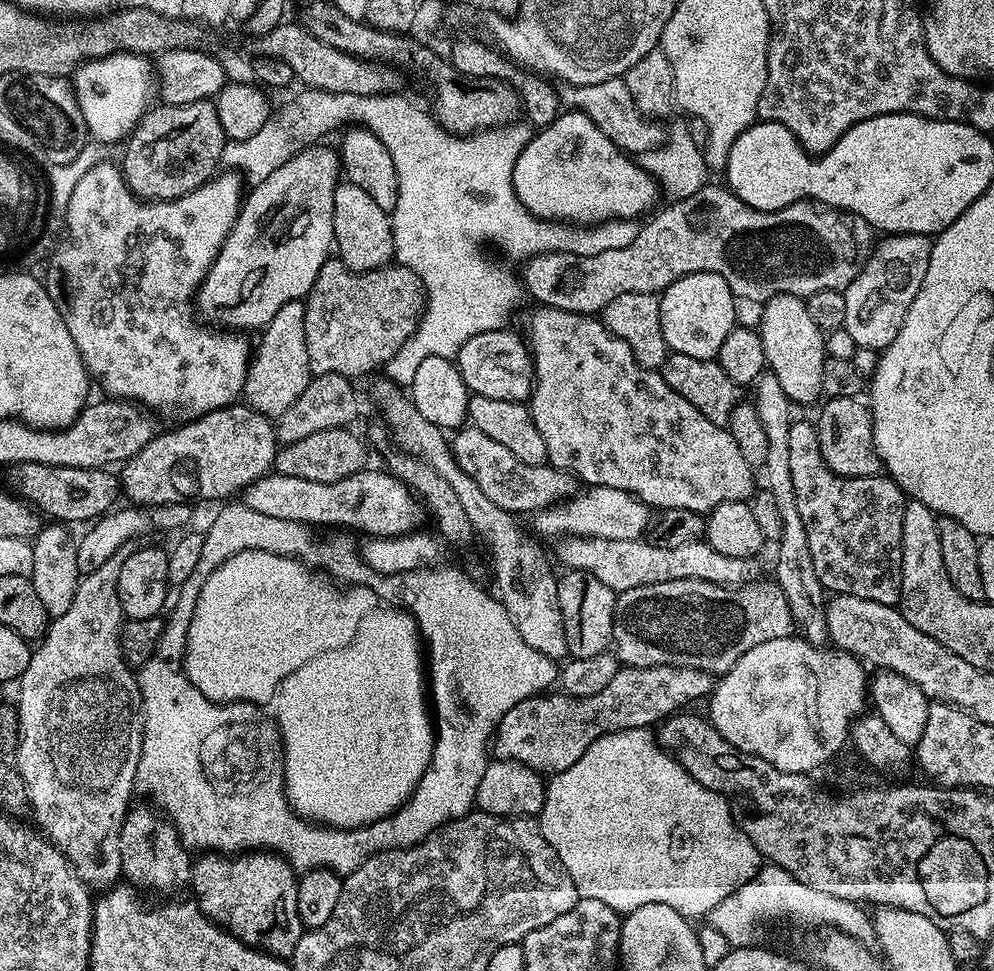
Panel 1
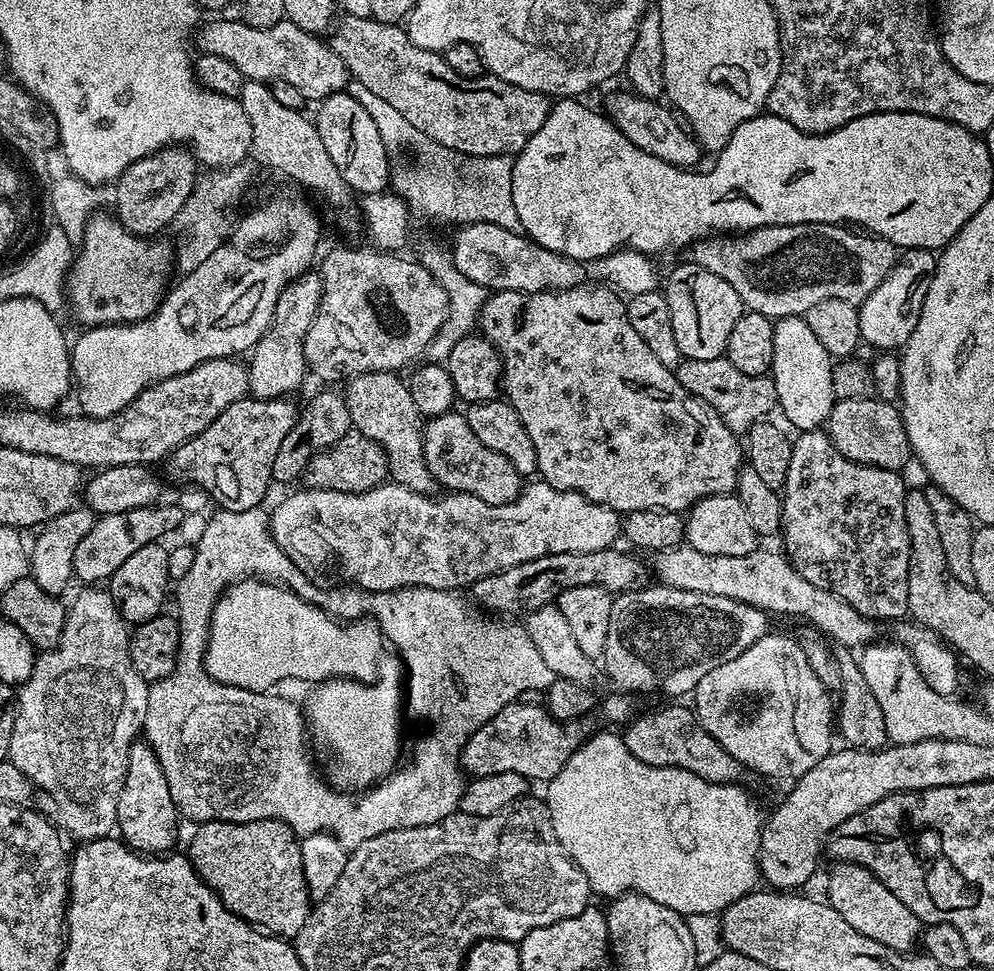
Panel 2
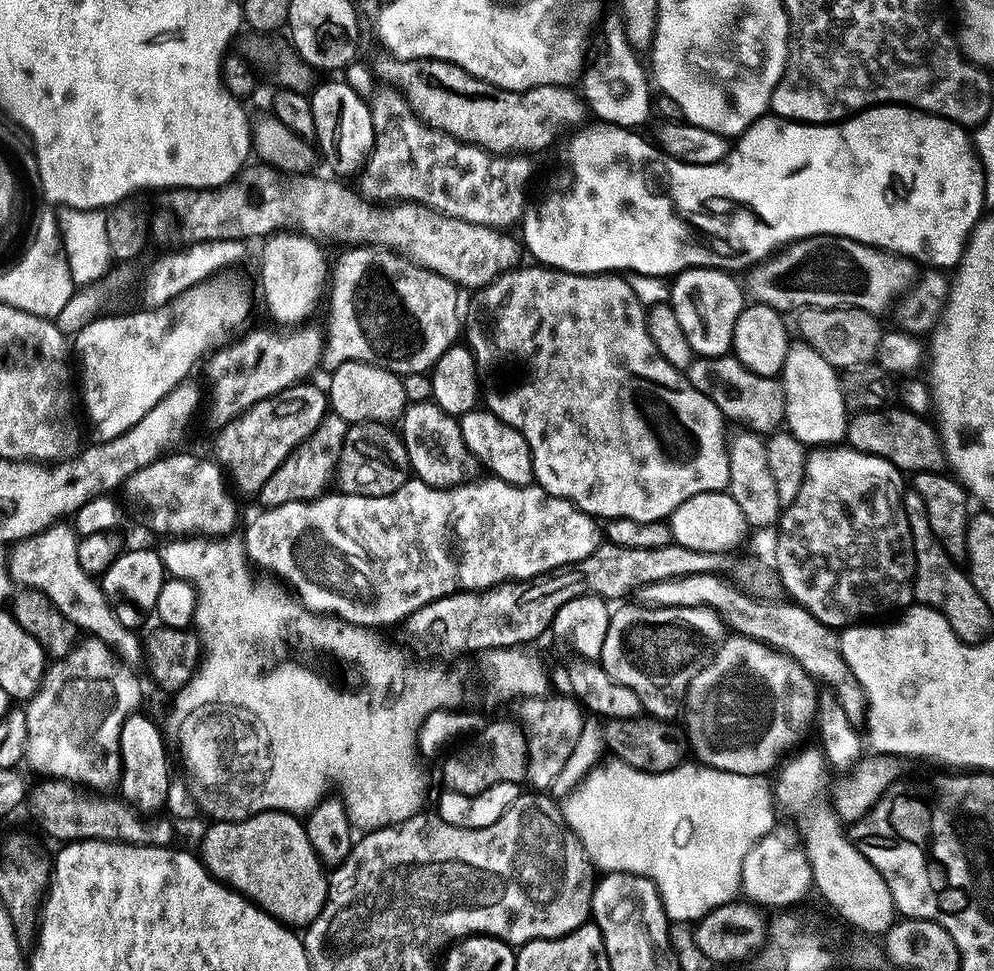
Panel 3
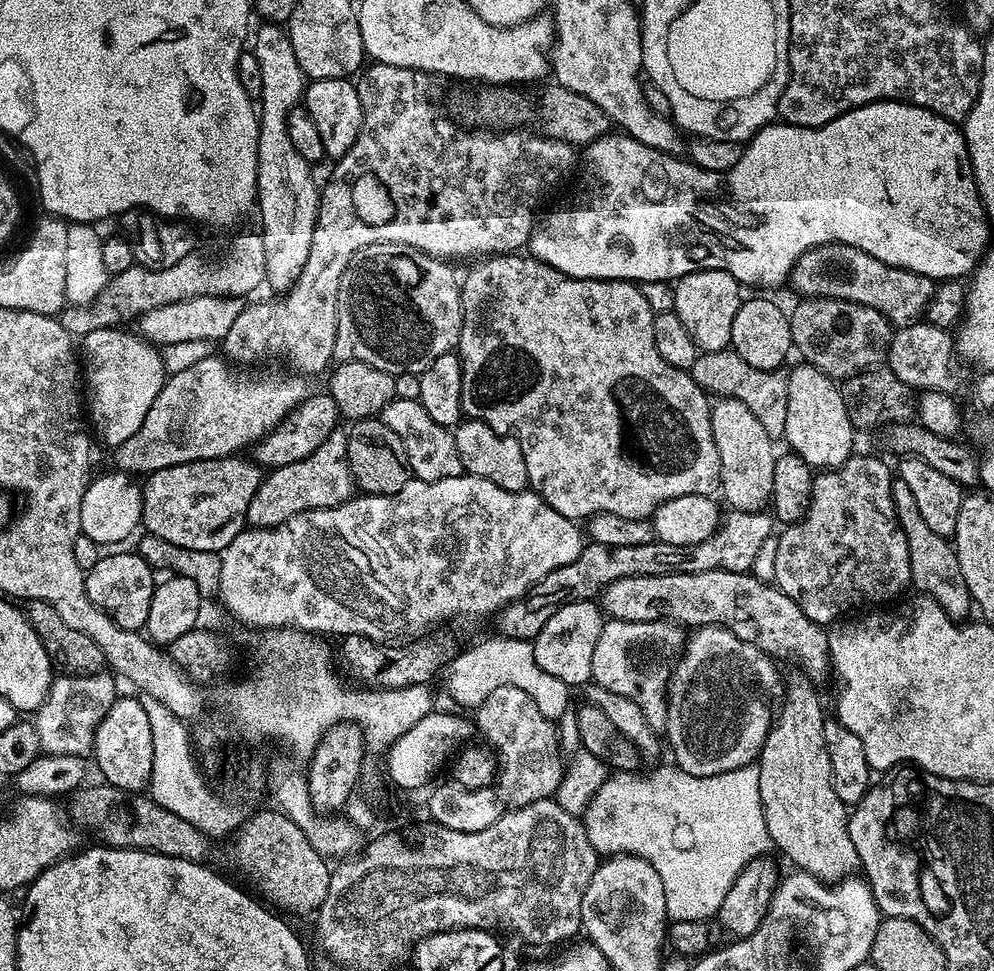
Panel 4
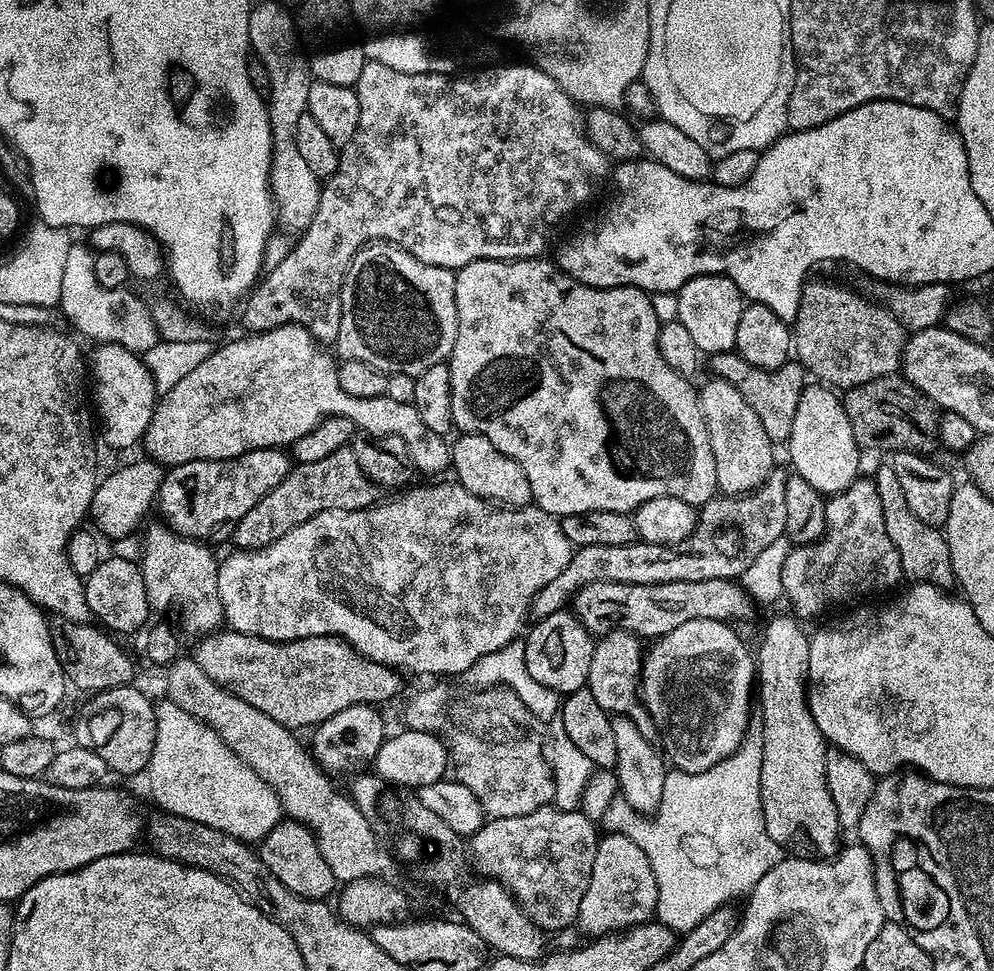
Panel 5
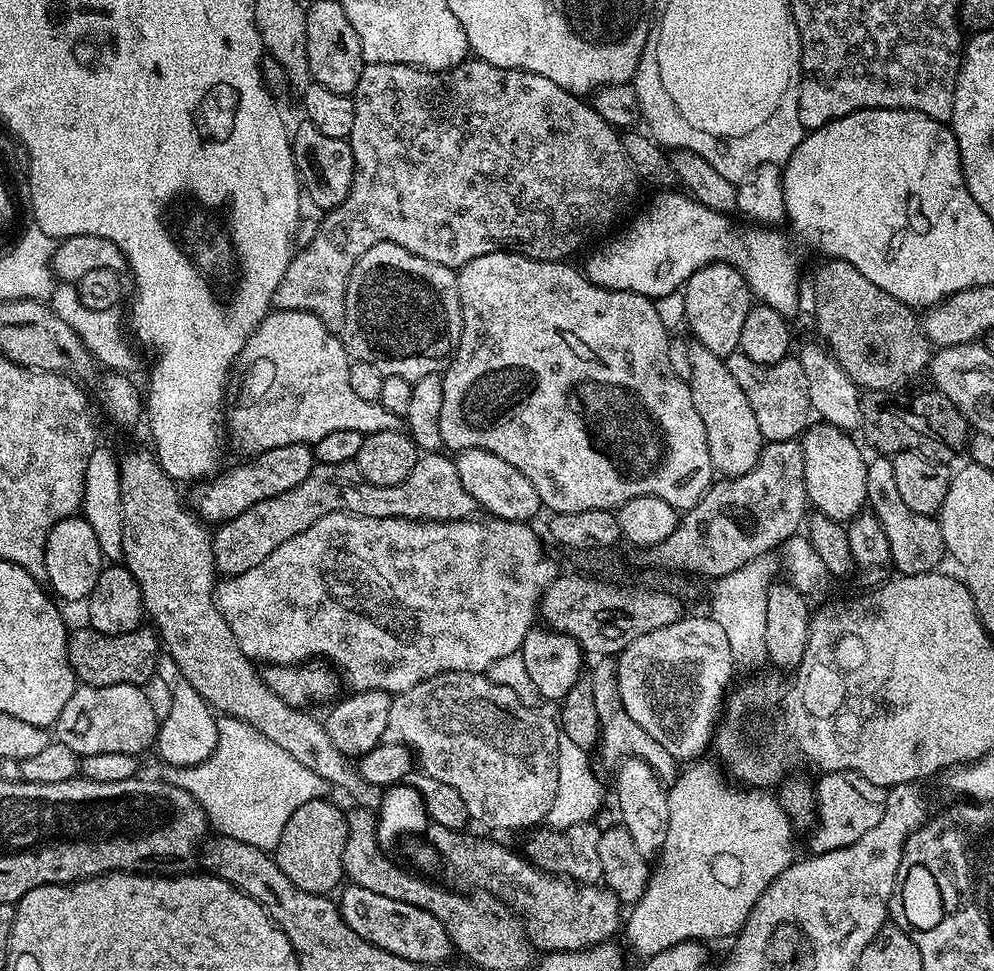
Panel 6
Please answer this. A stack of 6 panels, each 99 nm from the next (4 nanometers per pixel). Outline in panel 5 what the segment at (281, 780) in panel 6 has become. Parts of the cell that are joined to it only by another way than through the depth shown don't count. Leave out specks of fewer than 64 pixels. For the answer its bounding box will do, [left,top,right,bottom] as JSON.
[144,699,283,843]

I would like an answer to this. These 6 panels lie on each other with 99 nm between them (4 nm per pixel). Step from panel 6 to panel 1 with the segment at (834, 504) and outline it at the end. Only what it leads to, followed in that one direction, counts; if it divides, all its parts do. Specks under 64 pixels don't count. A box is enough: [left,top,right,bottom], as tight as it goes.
[758,292,826,405]

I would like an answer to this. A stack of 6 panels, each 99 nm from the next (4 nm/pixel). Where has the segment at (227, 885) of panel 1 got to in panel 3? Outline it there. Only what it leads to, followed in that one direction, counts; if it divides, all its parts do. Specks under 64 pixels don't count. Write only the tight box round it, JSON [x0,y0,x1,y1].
[198,812,329,930]

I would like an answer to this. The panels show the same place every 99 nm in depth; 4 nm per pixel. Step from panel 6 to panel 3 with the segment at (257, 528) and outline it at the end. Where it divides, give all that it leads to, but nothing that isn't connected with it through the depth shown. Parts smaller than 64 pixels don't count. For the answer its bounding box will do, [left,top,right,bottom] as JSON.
[258,411,349,508]

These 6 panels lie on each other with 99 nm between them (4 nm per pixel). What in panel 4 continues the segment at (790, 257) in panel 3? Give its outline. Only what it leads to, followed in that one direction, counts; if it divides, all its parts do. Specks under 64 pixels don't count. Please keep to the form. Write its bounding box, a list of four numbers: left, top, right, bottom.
[791,243,937,328]

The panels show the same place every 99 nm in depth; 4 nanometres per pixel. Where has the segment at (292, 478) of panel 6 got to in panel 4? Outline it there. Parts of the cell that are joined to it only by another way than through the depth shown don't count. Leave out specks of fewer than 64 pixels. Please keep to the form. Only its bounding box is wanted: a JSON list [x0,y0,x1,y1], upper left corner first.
[142,455,262,553]

